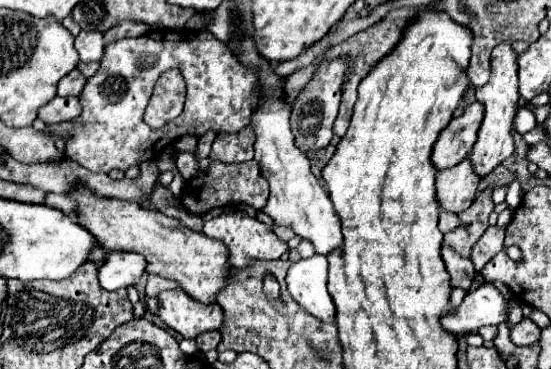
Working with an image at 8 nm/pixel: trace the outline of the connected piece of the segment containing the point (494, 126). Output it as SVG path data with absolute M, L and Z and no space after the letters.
M504 41L492 51L492 75L490 81L482 87L476 87L476 99L486 105L484 121L478 131L478 141L474 143L474 149L470 153L470 161L474 165L474 171L480 173L482 177L488 175L496 165L500 165L506 157L514 153L514 117L518 111L518 63L516 63L518 53L512 49L512 43Z

